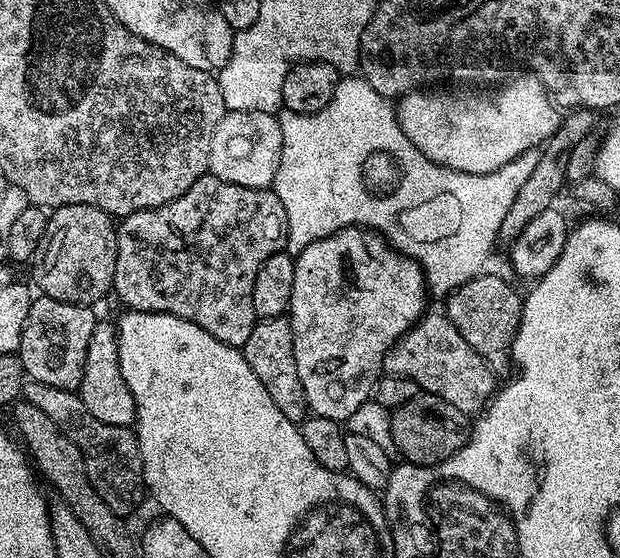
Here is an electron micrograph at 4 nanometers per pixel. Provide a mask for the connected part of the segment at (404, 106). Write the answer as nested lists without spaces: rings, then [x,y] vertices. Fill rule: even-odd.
[[[520,74],[517,80],[509,82],[505,88],[493,87],[491,90],[464,90],[468,92],[436,92],[440,90],[417,90],[399,97],[395,105],[396,121],[402,126],[402,134],[414,142],[428,160],[450,170],[466,174],[490,174],[505,166],[520,154],[532,149],[539,149],[558,130],[562,112],[552,103],[552,98],[542,86],[538,77],[531,74]]]

